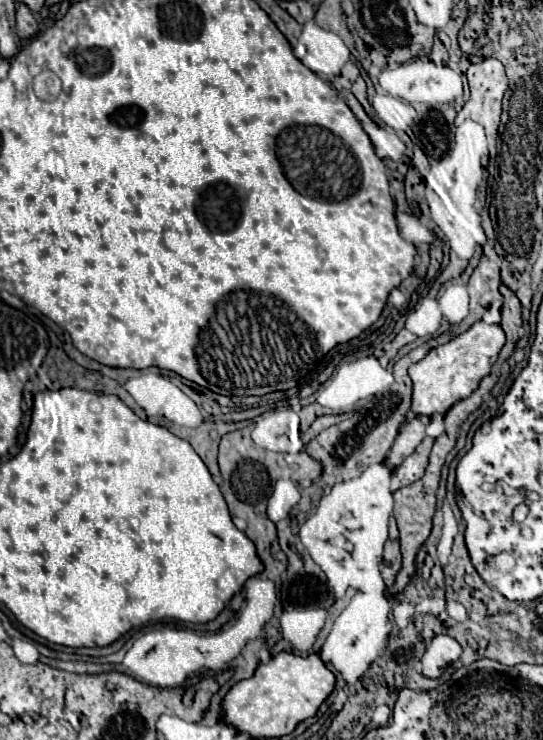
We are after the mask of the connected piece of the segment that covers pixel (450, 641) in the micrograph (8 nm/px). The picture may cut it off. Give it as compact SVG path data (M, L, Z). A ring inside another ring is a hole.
M436 635L422 657L422 673L426 677L440 677L442 671L454 663L462 653L460 643L450 635Z

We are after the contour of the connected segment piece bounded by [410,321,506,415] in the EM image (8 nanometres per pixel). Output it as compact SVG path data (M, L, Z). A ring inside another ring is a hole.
M484 321L474 323L466 333L454 337L446 345L434 347L422 361L410 367L412 389L412 411L416 415L444 415L454 403L468 399L490 373L502 345L506 343L500 325L488 325Z

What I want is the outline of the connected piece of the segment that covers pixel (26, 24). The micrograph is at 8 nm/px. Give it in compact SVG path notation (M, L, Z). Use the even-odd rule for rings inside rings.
M18 3L18 7L16 7L16 33L18 33L18 37L30 39L30 37L37 35L38 31L38 23L30 15L30 9L24 3Z

